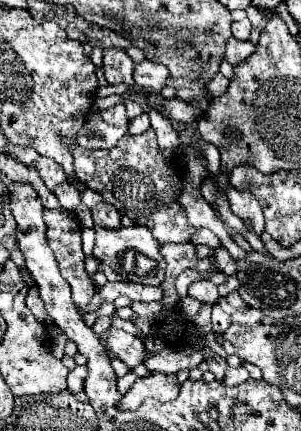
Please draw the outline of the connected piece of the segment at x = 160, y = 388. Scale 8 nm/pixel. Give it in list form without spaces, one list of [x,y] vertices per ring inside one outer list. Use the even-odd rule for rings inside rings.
[[[152,372],[148,378],[138,378],[132,388],[124,394],[122,406],[126,410],[138,410],[142,400],[154,398],[158,402],[170,402],[178,396],[180,384],[174,374],[162,374],[162,372]]]

